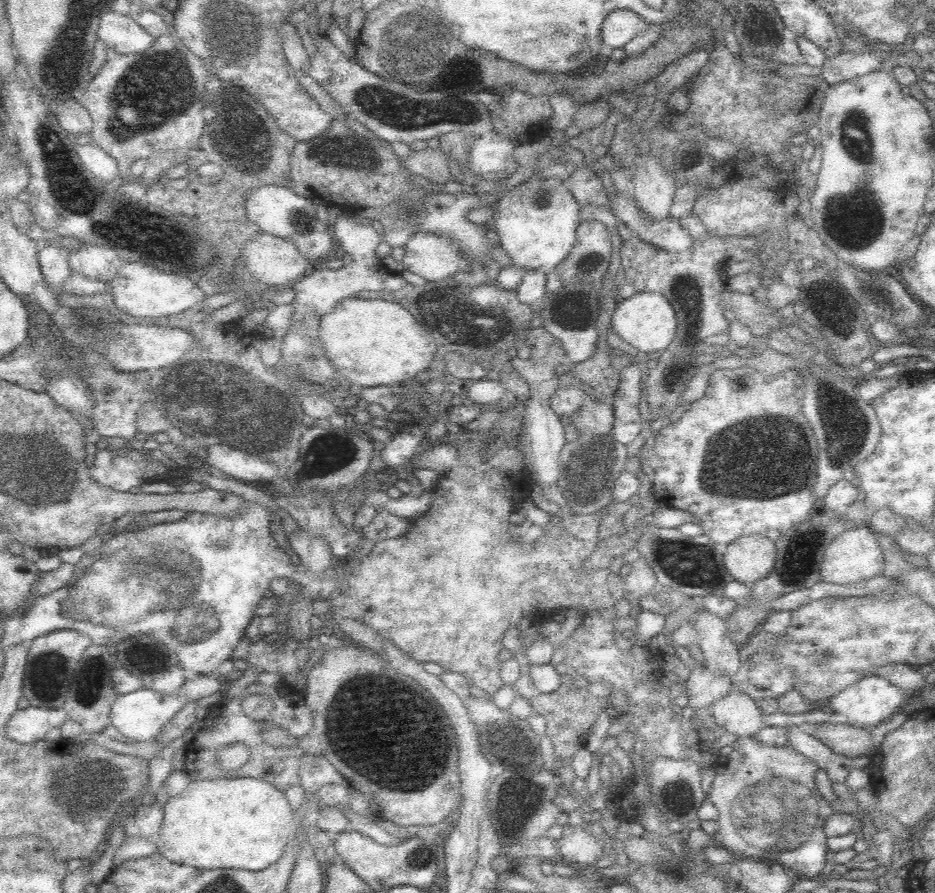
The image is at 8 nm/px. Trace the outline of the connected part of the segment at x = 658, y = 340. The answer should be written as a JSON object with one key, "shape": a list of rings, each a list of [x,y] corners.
{"shape":[[[640,292],[628,300],[620,300],[612,316],[612,330],[624,340],[624,348],[632,350],[638,358],[642,354],[660,356],[676,338],[676,328],[676,310],[672,302],[668,302],[668,298],[660,292]]]}

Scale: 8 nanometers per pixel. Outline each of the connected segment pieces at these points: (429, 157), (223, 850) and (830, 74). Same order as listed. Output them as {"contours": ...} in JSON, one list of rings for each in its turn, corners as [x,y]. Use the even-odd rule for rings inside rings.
{"contours":[[[[442,148],[438,150],[412,150],[412,154],[404,160],[404,168],[412,176],[422,176],[424,180],[430,182],[430,188],[434,186],[446,186],[452,182],[452,174],[448,170],[448,156],[444,154]]],[[[256,778],[190,782],[188,788],[168,800],[156,838],[158,852],[174,864],[190,864],[202,870],[252,870],[260,872],[280,860],[294,834],[292,806],[270,782]]],[[[844,52],[836,58],[828,58],[820,70],[820,76],[830,84],[836,86],[850,78],[858,78],[864,74],[872,74],[882,70],[878,52]]]]}

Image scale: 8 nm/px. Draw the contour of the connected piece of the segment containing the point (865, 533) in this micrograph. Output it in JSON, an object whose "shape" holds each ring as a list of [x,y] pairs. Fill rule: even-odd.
{"shape":[[[854,526],[836,536],[826,548],[824,560],[820,564],[820,578],[836,586],[856,586],[858,582],[870,582],[872,578],[884,574],[884,556],[888,554],[880,550],[878,534],[868,526]]]}

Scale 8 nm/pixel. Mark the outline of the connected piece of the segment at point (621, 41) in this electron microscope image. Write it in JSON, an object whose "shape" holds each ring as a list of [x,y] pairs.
{"shape":[[[614,10],[602,24],[602,48],[608,52],[624,48],[632,38],[646,32],[648,26],[650,24],[646,24],[644,18],[632,10]]]}

